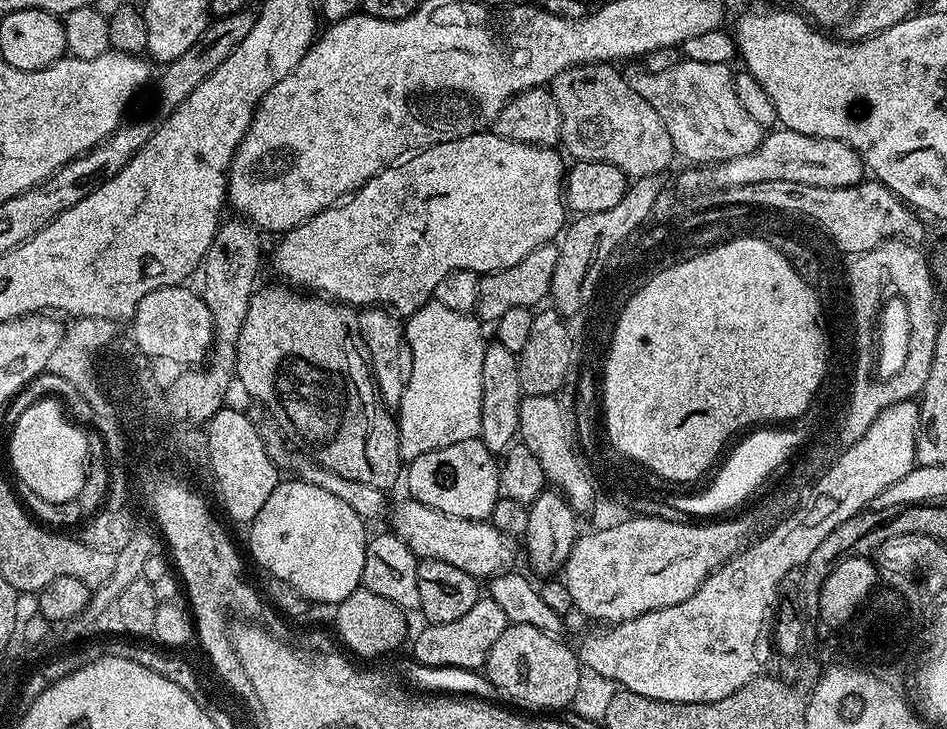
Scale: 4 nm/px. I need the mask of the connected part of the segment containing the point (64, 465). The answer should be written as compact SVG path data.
M59 399L40 400L30 406L16 424L11 425L12 437L8 440L8 460L16 471L16 476L29 489L31 495L46 498L46 502L70 502L82 490L88 473L88 450L86 436L76 432L77 421L70 418L65 405Z

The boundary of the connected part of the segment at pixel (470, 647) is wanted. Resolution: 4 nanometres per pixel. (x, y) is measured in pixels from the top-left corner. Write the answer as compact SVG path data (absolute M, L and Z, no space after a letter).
M482 598L462 618L454 618L454 622L428 624L416 636L412 644L411 659L426 667L460 667L480 670L488 661L490 646L498 642L502 630L508 628L506 614L502 614L502 606L491 598Z

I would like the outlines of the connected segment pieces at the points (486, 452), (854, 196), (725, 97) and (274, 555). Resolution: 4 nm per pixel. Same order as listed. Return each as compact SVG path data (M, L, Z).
M467 440L454 442L454 446L442 446L442 450L430 450L418 459L411 461L406 468L406 480L411 499L422 502L434 510L442 510L442 514L454 514L454 518L470 518L471 520L488 520L494 506L501 500L500 466L497 457L485 446L483 440Z
M865 178L859 184L845 188L831 188L830 186L806 186L806 182L782 182L781 180L767 180L752 184L757 209L773 208L776 212L789 212L792 216L805 216L813 220L838 247L844 252L859 254L874 250L883 240L907 240L920 242L924 236L924 228L920 225L921 217L905 201L901 200L875 178Z
M681 59L680 63L670 66L670 70L639 71L630 76L632 88L662 118L677 157L685 156L688 162L696 166L711 166L730 158L742 158L742 154L750 154L750 150L760 144L762 126L754 122L754 118L750 118L750 114L746 114L746 110L742 110L742 105L738 103L738 94L734 94L732 85L734 72L729 65Z
M301 478L285 479L277 484L274 494L266 498L262 510L252 519L248 532L248 548L252 556L265 568L269 576L277 576L313 605L341 604L351 592L362 584L362 566L366 562L366 546L370 532L364 529L366 520L359 516L342 499L334 497L318 486L310 485Z

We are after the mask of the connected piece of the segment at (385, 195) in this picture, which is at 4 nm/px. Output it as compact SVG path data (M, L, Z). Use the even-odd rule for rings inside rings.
M492 130L470 134L461 140L431 144L429 148L409 155L403 162L397 162L382 169L379 174L367 180L360 189L353 192L343 202L322 210L304 224L283 233L277 239L280 241L277 242L276 249L272 252L272 268L284 279L281 281L287 282L293 289L343 302L349 306L383 306L401 318L412 316L422 305L428 303L430 297L435 293L438 282L442 282L442 278L446 278L446 274L450 274L454 270L470 270L477 274L506 270L510 266L514 266L514 262L522 262L522 258L526 258L526 254L530 254L530 250L543 244L553 243L565 231L564 177L566 163L564 164L565 157L559 152L560 157L556 151L557 149L552 146L507 140L496 135Z

